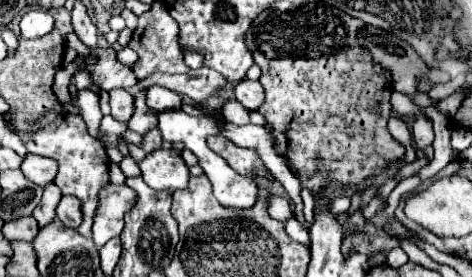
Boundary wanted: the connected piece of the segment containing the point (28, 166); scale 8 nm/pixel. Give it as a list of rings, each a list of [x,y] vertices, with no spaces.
[[[27,154],[21,164],[21,172],[25,174],[25,178],[37,186],[51,184],[57,176],[57,170],[59,166],[53,158],[43,158],[43,156],[33,156],[33,154]]]

